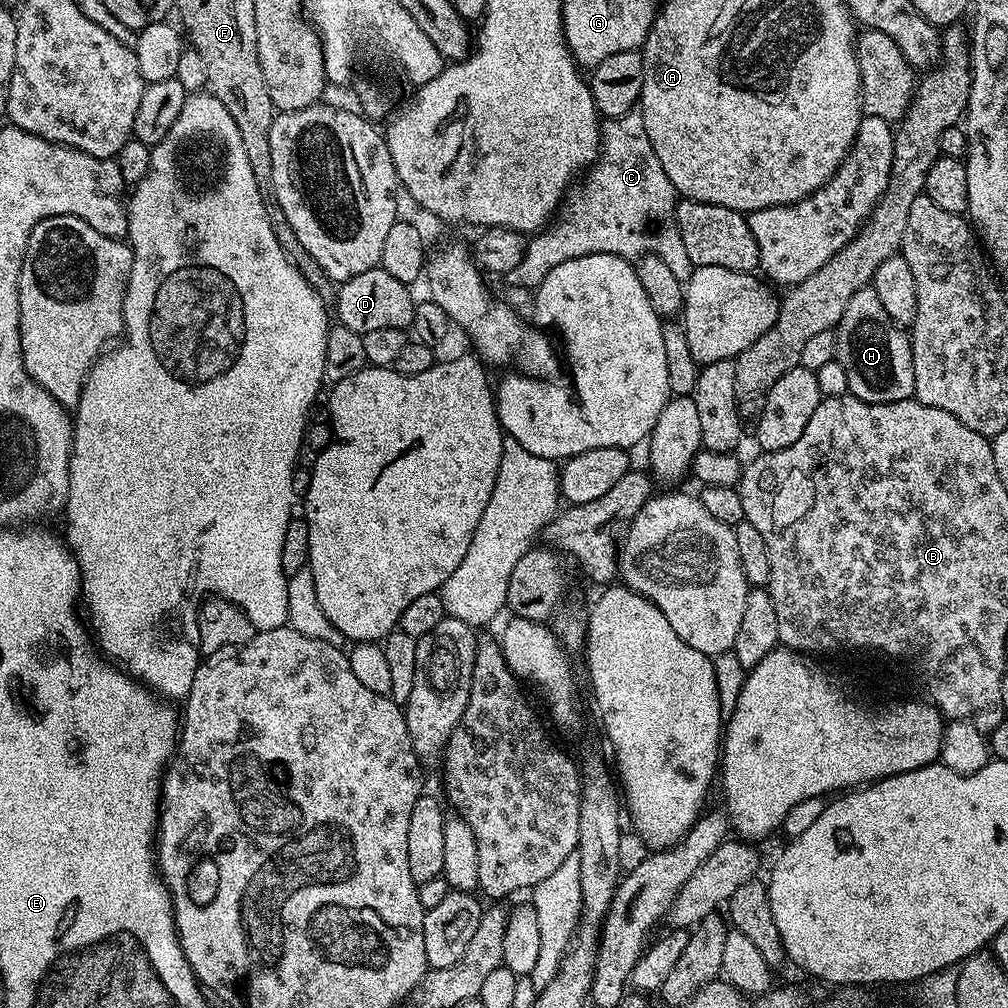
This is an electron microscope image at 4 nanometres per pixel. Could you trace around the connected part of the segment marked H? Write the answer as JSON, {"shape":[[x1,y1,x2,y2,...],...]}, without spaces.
{"shape":[[872,287,858,290,858,294,854,294,854,298,850,298,834,331,836,334,835,359,842,366,842,370,846,370,846,382,851,395,871,404,889,404,915,397,914,358,909,333,901,325,896,324,890,318,890,314,886,314,886,306,882,306,882,298,878,298,878,294]]}

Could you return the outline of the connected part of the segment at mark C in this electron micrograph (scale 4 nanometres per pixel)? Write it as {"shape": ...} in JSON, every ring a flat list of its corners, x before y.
{"shape":[[639,110,605,119,601,123,600,155,596,157,595,164,583,173,582,179,584,181,580,185,577,183,569,187,551,223,527,241,523,258,514,270,505,273,504,280,512,286,534,290,542,278,554,270,554,266,562,266,562,262,570,262,570,258,582,258,586,254,599,252,625,258,651,254,666,262,674,278,687,282,692,277,694,265,690,262,690,254,686,254,686,245,683,244,682,234,676,225,678,193,670,178,666,178,662,162,658,162,658,154,654,154,654,146,650,146,650,138,646,138,646,122,642,122]]}

